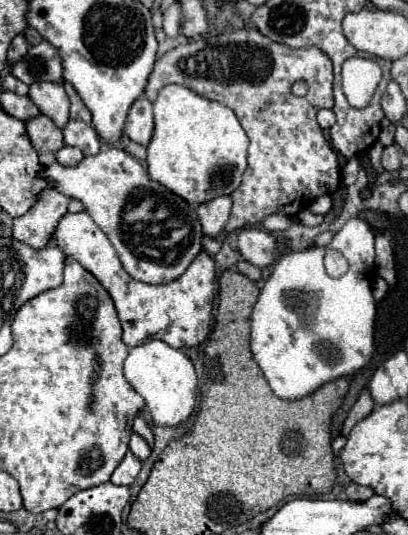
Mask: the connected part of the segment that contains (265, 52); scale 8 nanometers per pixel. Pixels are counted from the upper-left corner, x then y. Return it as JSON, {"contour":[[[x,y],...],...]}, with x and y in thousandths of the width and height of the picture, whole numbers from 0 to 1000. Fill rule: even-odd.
{"contour":[[[625,50],[551,58],[551,62],[512,69],[512,73],[488,73],[488,77],[468,77],[458,84],[439,84],[439,88],[409,95],[400,107],[390,107],[375,136],[365,140],[365,155],[355,163],[355,181],[365,189],[380,189],[390,166],[414,155],[449,159],[449,163],[488,174],[502,185],[566,200],[576,207],[576,215],[586,219],[586,226],[615,264],[610,293],[605,293],[610,308],[596,323],[596,338],[566,361],[571,391],[566,391],[566,406],[556,413],[556,428],[551,428],[556,436],[586,432],[610,421],[635,421],[645,413],[645,406],[664,402],[664,398],[723,406],[733,394],[752,391],[767,372],[777,372],[787,364],[811,364],[836,346],[831,290],[816,282],[816,275],[797,260],[792,241],[777,234],[777,211],[787,204],[811,204],[821,193],[816,189],[816,118],[811,118],[811,110],[801,110],[801,103],[792,103],[792,95],[782,95],[782,88],[718,92],[718,88],[654,73]],[[728,151],[752,155],[757,170],[748,181],[728,181],[713,174],[713,163]]]}

